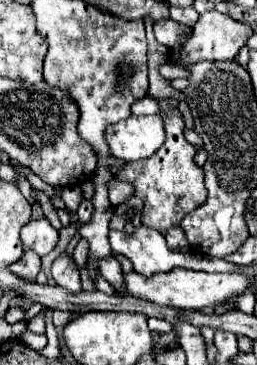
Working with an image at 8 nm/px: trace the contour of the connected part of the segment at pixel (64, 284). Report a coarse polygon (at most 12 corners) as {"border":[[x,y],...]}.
{"border":[[63,252],[53,262],[53,278],[69,292],[81,290],[79,268]]}

